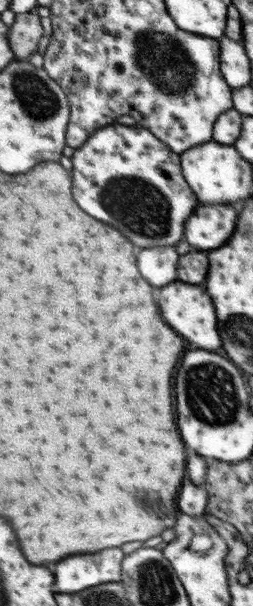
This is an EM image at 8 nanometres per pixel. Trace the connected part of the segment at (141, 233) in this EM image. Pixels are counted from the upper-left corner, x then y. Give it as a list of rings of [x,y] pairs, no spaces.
[[[110,124],[96,131],[82,147],[75,148],[71,162],[72,177],[76,177],[76,201],[80,201],[86,213],[120,229],[120,233],[128,233],[140,247],[176,245],[184,239],[184,223],[198,207],[199,198],[183,173],[182,155],[160,141],[151,130],[140,125]]]

